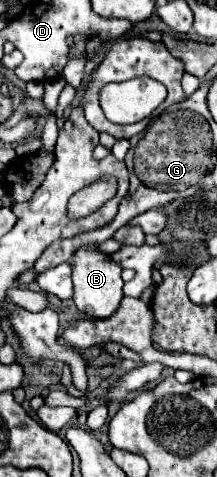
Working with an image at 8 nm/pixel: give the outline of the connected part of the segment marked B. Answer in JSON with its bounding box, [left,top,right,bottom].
[71,245,123,319]

